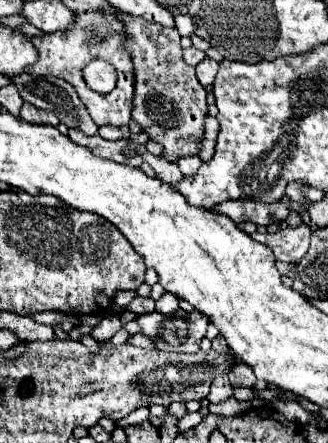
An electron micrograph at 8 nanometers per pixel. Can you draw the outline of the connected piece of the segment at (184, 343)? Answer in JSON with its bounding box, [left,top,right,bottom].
[137,312,209,352]

